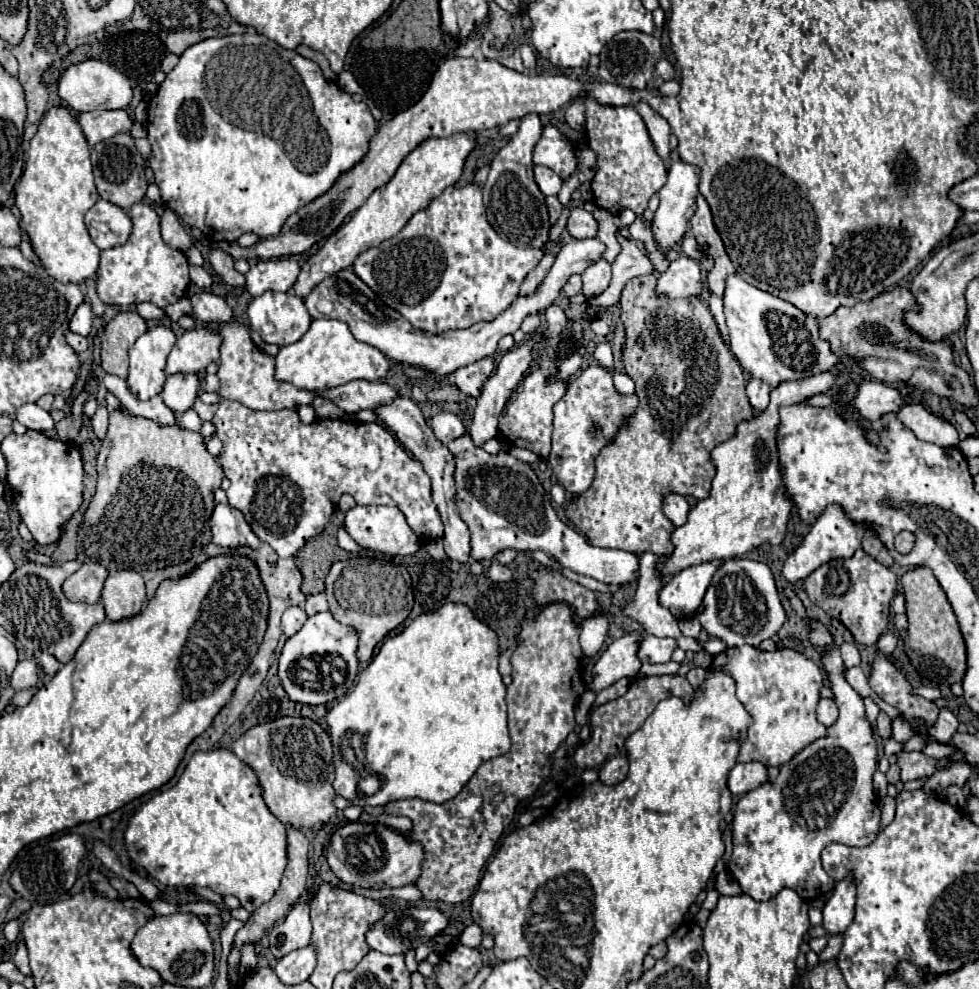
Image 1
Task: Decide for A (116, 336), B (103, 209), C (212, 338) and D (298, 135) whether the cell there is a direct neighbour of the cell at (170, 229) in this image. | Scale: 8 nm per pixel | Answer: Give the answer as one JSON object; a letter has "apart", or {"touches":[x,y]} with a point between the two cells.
{"A":"apart","B":"apart","C":"apart","D":{"touches":[177,216]}}

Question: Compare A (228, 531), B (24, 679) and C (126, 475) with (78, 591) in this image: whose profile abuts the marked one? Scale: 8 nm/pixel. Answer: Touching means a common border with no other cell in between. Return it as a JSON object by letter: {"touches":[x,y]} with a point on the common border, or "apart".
{"A":"apart","B":"apart","C":{"touches":[98,564]}}

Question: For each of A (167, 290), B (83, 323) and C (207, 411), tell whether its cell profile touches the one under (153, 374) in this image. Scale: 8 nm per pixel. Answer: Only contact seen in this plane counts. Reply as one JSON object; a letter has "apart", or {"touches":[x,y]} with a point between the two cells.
{"A":"apart","B":"apart","C":"apart"}

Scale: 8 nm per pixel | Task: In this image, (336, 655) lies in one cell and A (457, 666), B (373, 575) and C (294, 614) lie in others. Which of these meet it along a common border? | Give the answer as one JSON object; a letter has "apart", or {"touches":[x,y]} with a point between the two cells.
{"A":{"touches":[348,691]},"B":{"touches":[350,626]},"C":{"touches":[300,629]}}

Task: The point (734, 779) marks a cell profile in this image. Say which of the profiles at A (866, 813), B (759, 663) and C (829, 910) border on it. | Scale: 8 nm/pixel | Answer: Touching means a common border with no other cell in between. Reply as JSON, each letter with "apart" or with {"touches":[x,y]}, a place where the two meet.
{"A":{"touches":[752,789]},"B":{"touches":[754,760]},"C":"apart"}

